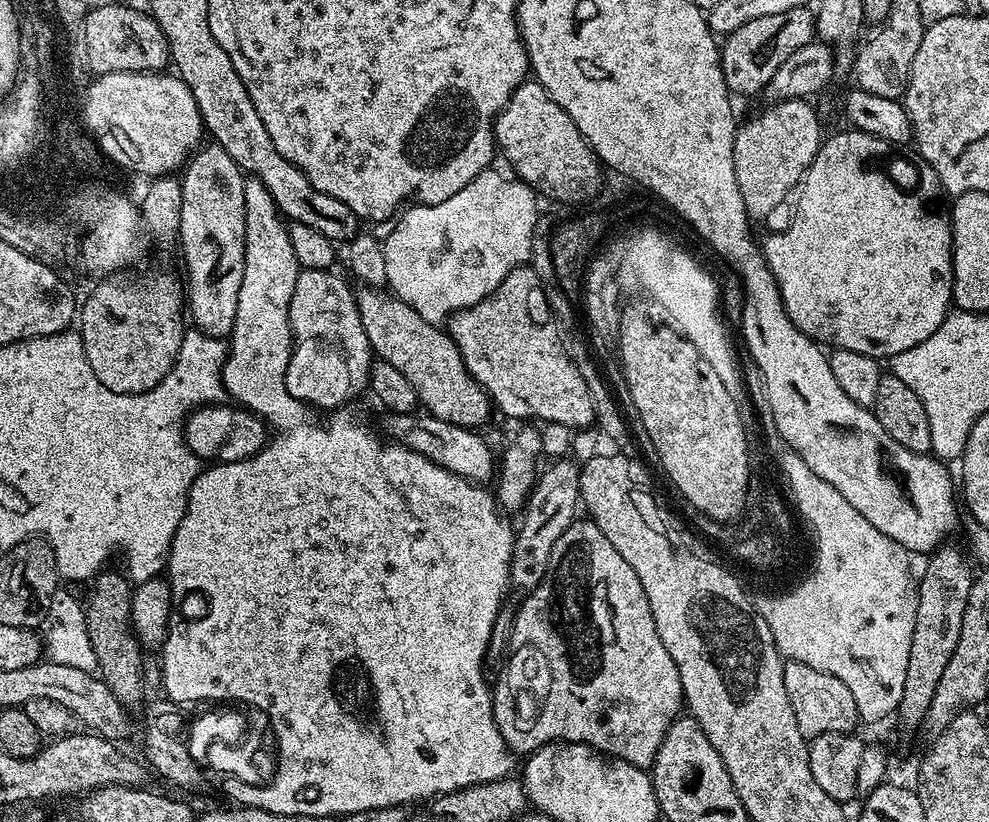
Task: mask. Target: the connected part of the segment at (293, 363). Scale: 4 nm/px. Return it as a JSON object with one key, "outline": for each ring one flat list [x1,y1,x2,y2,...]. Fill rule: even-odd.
{"outline":[[305,268,298,274,298,278,294,282,294,294,290,298,290,314,288,321,292,327,292,353,290,354,290,362,286,370,286,388,294,398,310,405,311,407,323,410,335,410,349,403,350,399,356,397,362,390,369,385,368,374,374,361,374,353,370,342,366,338,366,330,362,330,362,318,358,314,358,306,356,305,356,292,348,289,348,284,340,276,335,276,332,270,314,270,313,268]]}

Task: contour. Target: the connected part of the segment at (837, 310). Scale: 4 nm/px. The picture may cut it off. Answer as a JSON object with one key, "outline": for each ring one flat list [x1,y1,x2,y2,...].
{"outline":[[847,130,848,132,836,132,832,137,825,139,820,145,818,154,814,158,814,162,810,165,806,173,806,182,801,183,798,188,800,192,800,201,796,204,796,217,792,220,792,225,789,226,785,232,772,232,765,240,762,240,762,251,764,253,764,260,770,266,770,270,776,279,778,290,782,294,782,302,786,314,790,318,790,322,794,322,794,326,798,326,798,330,802,330,802,334,811,336,813,340,819,342,824,346,831,346,832,348,841,348,842,350,854,350,854,354,866,354,873,356,875,360,884,362,889,358,902,354,902,350,910,350,910,346,918,346,918,342,926,342,926,338,930,338,930,334,934,334,934,330,938,330,938,326,942,326,942,322,948,317,950,309,953,307,952,303,952,226,947,215,940,213,940,204,936,201,936,192,940,188,940,179,938,174,934,174,934,170,922,157,919,152,915,150,905,150,903,147,886,142,882,138,874,138,865,132,858,132,855,130]]}

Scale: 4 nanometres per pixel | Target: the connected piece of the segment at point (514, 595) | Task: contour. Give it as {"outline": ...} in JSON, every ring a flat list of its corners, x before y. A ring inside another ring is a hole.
{"outline":[[556,458,551,461,552,464,548,469,539,473,536,484,528,497,527,503,522,509,522,517,520,528,515,529,514,539,512,541,512,557,510,558,510,578,508,579,508,591,498,610,498,618,494,618,494,626,490,634,490,642,488,649,484,655,484,663,489,669,499,669,506,659,508,651,508,639,512,636,514,630,514,622,516,621,516,612,520,609,520,604,532,591,538,586,538,582,542,582,542,578,546,574,546,566,550,566,550,550,554,550,554,542,558,542,558,538,562,538,562,534,566,534,566,530,571,524,576,523,578,513,576,507,581,507,580,499,580,468,578,464,572,461,572,458]]}

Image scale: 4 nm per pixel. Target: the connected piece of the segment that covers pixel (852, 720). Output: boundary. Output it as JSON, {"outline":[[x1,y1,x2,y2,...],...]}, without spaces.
{"outline":[[785,660,784,681,790,706,794,706,794,718,798,722,798,730,802,730,805,738,831,732,852,732,855,724,861,723,854,694,850,694,850,686,846,686,846,682,838,682,834,674,814,670,814,666,806,666,806,662]]}

